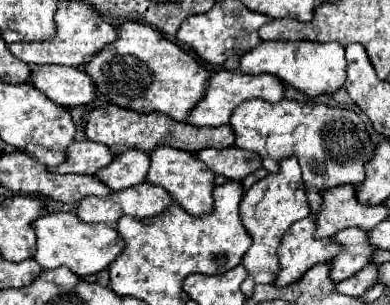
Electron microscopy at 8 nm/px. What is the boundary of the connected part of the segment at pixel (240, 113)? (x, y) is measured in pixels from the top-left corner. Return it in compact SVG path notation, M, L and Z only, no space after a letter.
M248 99L234 109L228 123L234 131L234 145L238 149L248 149L260 155L262 167L268 173L278 171L278 161L290 155L300 159L304 187L308 191L308 203L312 213L322 205L320 191L336 185L358 185L364 181L364 163L372 157L374 145L368 137L366 125L350 109L328 107L320 103L300 105L296 101L282 99L278 103L266 103L262 99Z

